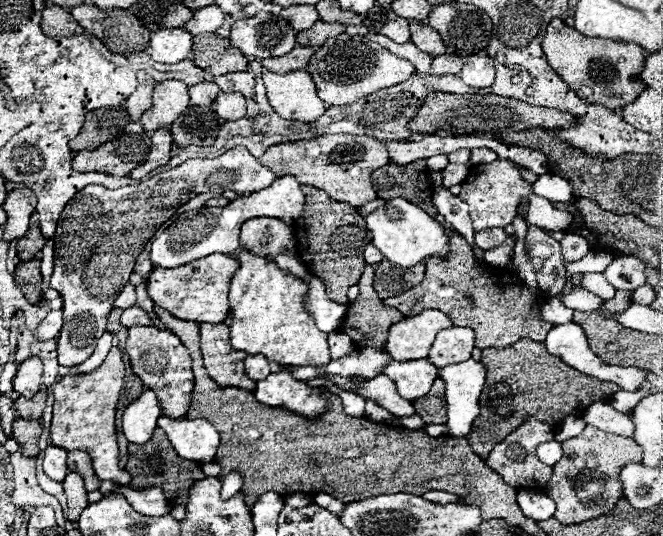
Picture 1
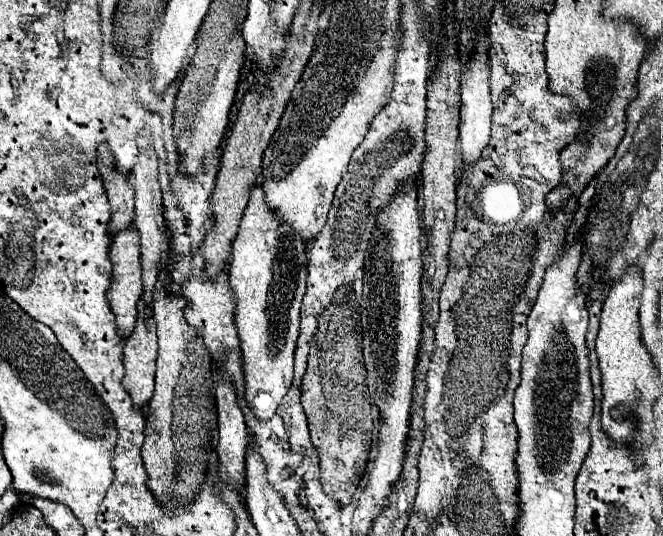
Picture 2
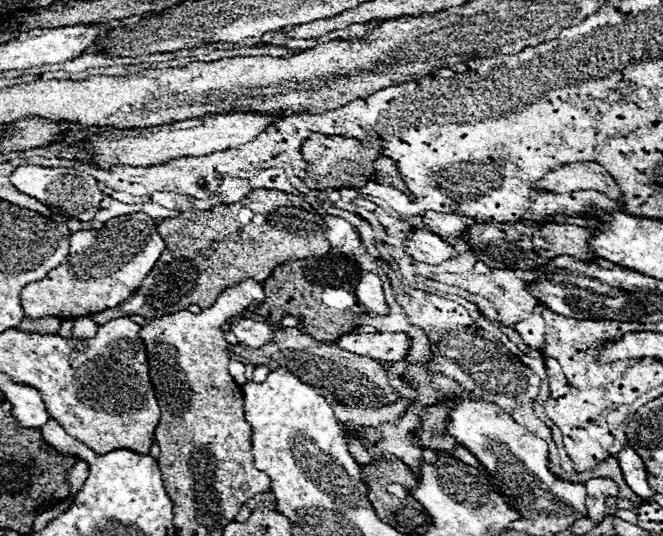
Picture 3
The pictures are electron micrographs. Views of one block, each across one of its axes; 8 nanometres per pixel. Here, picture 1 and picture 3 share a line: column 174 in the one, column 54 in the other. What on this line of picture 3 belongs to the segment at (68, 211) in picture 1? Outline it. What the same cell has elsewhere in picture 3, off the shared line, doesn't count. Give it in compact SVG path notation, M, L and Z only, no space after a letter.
M24 164L12 172L10 180L20 192L34 196L36 200L44 202L48 208L56 208L70 218L90 222L94 218L94 214L100 210L102 192L98 188L98 180L86 172L80 172L74 168L48 168L48 166Z

